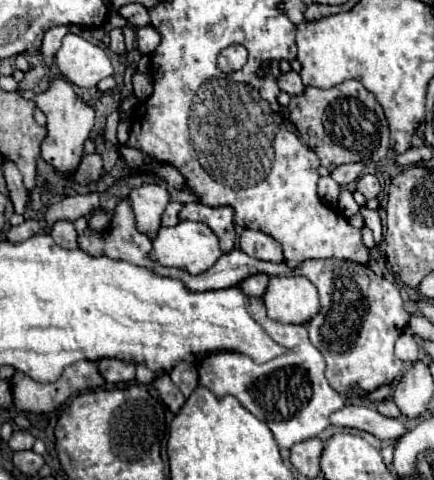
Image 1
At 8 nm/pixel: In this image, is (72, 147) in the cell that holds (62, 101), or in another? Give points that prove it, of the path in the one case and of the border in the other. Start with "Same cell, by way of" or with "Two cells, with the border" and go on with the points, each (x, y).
Same cell, by way of (71, 121)

